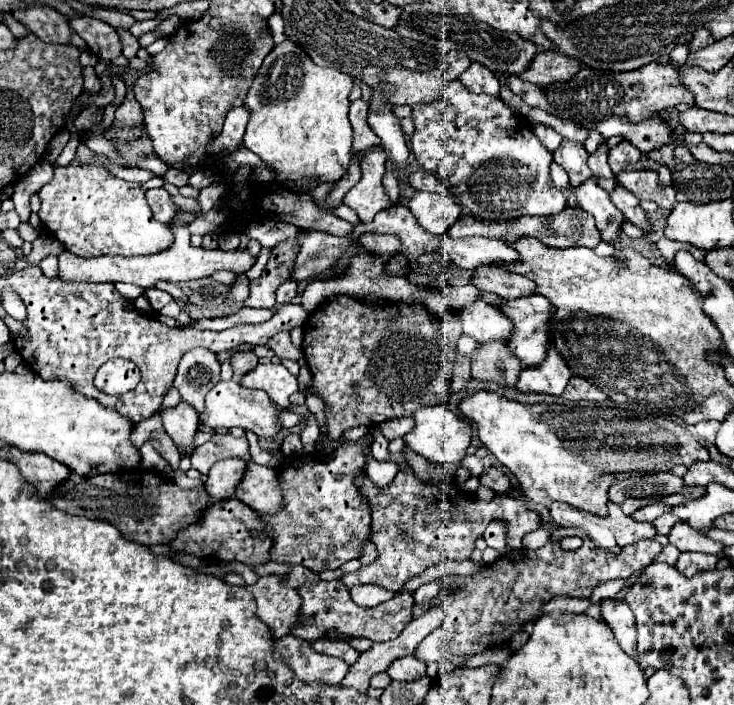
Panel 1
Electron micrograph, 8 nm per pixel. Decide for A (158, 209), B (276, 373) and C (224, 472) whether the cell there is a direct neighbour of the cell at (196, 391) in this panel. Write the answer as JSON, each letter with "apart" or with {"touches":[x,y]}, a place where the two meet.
{"A":"apart","B":"apart","C":"apart"}

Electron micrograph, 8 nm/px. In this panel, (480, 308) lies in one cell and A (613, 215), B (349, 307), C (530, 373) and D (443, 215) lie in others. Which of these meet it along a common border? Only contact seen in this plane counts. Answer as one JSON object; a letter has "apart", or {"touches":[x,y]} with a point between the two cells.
{"A":"apart","B":{"touches":[457,321]},"C":"apart","D":"apart"}

